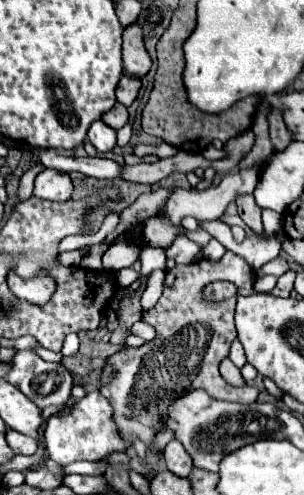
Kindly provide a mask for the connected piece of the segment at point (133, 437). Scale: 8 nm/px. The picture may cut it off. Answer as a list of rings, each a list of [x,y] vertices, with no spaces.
[[[226,252],[216,264],[204,258],[188,266],[174,266],[172,270],[166,270],[164,292],[156,306],[142,312],[142,322],[154,326],[156,338],[140,348],[118,350],[102,368],[98,390],[104,398],[108,398],[116,428],[120,430],[124,442],[134,444],[140,440],[150,446],[164,428],[168,406],[192,390],[206,390],[212,398],[226,402],[256,402],[258,388],[230,386],[218,372],[220,360],[228,356],[230,344],[236,338],[236,298],[220,304],[204,304],[200,290],[212,280],[230,280],[238,286],[242,296],[253,294],[255,277],[247,262],[236,254]]]

